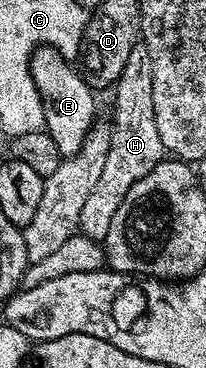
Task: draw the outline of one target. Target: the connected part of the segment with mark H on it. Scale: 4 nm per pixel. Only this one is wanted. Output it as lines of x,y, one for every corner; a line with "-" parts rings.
139,44
132,48
132,56
128,56
128,64
124,64
124,72
113,87
113,94
114,120
109,123
111,147
105,157
100,180
89,193
78,222
81,233
95,240
104,240
108,236
112,216
116,216
116,208
124,204
128,188
132,188
136,180
148,176
148,172
152,172
152,168
156,168
156,164
164,158
160,132
156,132
156,116
152,108
152,60
148,60
145,46

